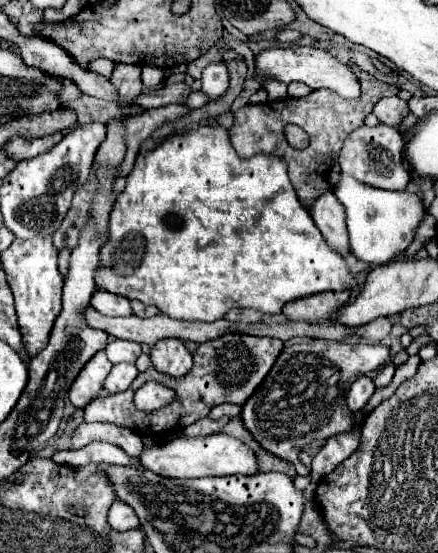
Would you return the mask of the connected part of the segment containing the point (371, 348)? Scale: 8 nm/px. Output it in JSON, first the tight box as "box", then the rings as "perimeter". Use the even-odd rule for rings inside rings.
{"box":[242,340,390,462],"perimeter":[[[304,340],[286,346],[264,382],[242,406],[242,420],[268,452],[296,462],[298,452],[310,442],[328,440],[354,428],[354,414],[350,412],[348,404],[342,402],[344,390],[354,382],[354,378],[378,370],[388,360],[390,348],[382,344]]]}

